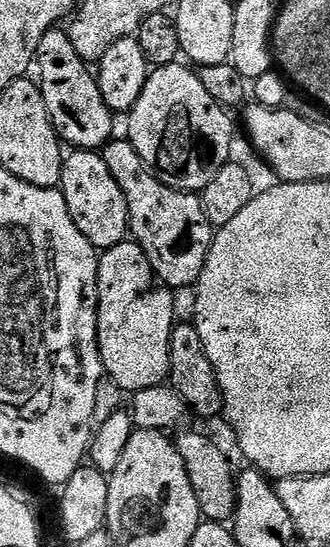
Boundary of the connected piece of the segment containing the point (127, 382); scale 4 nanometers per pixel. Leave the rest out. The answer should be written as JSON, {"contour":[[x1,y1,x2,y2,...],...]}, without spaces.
{"contour":[[134,240,103,250,99,258,96,338,105,374,128,395,165,384,170,377,170,335,178,321,173,290,157,282,146,251]]}

